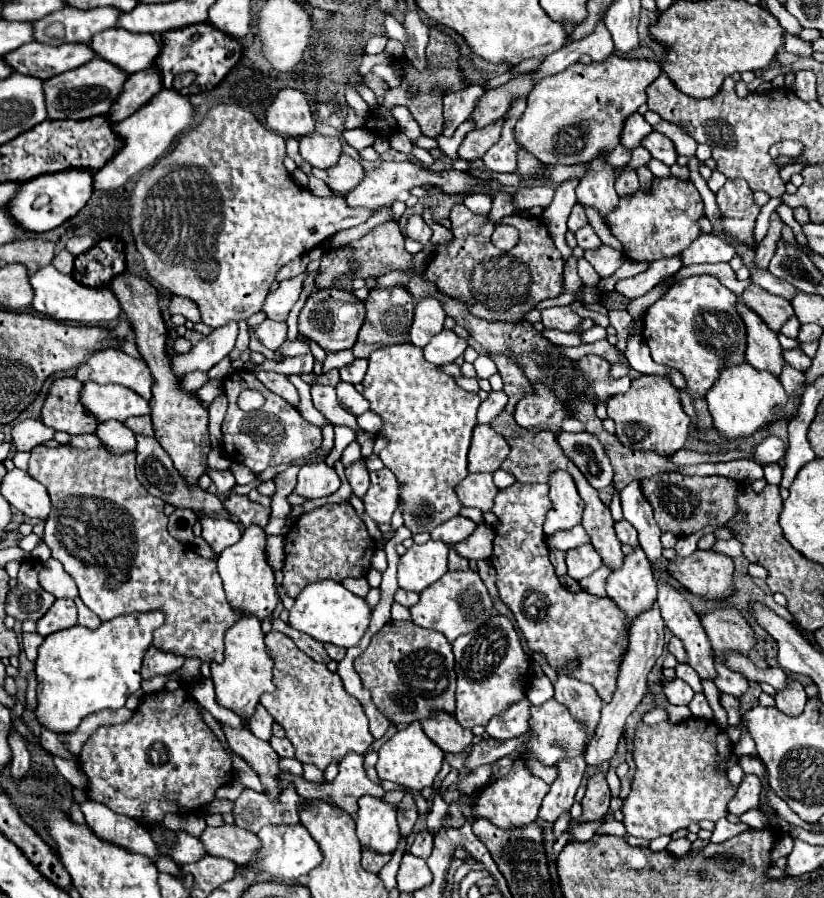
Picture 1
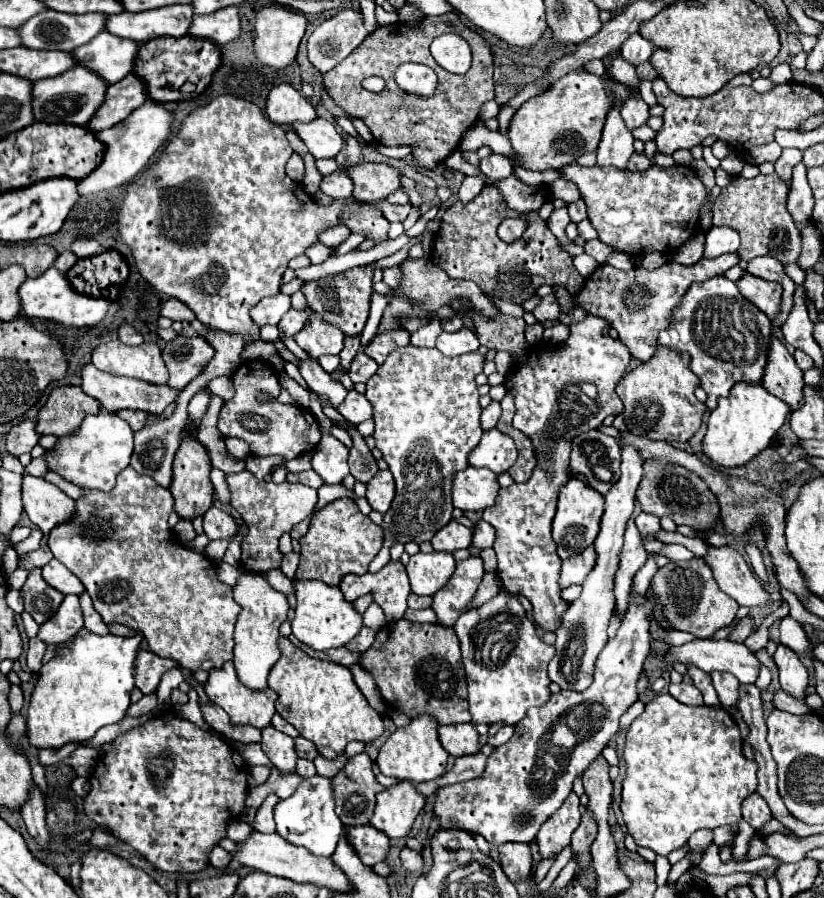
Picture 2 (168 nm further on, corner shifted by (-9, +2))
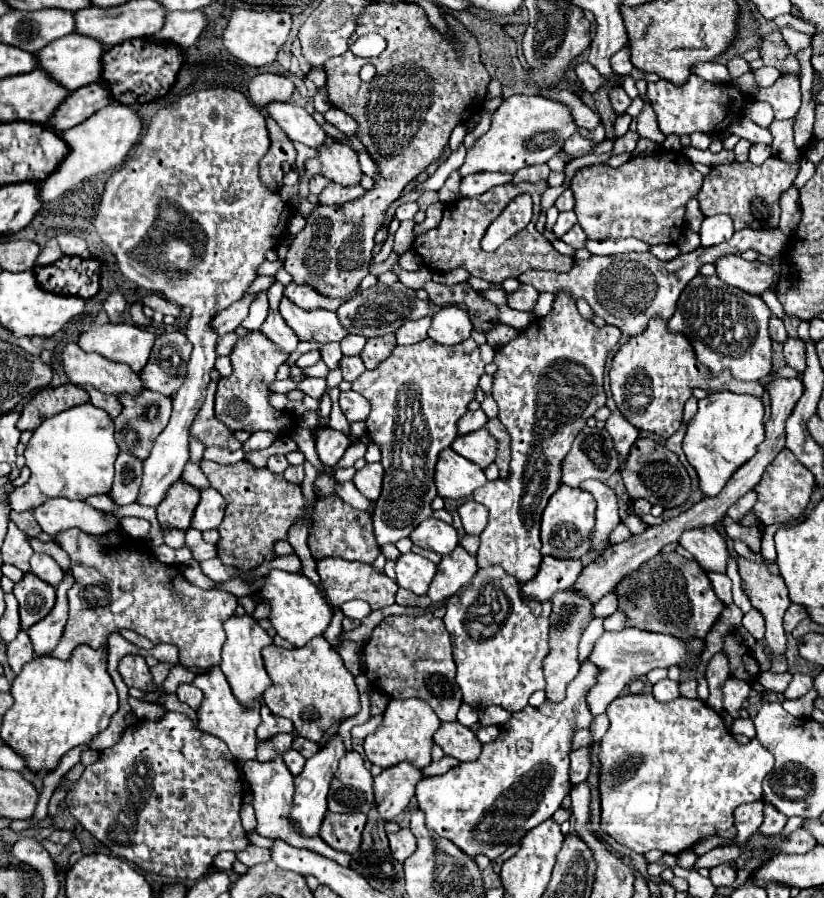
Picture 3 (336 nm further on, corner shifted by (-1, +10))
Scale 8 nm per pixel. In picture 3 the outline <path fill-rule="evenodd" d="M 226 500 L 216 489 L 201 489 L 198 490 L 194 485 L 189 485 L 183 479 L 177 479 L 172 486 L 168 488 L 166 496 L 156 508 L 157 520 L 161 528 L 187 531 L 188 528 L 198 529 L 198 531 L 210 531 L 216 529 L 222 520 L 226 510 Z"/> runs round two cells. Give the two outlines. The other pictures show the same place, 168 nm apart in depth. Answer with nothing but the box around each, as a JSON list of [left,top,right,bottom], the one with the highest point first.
[[156,479,200,531],[191,489,226,532]]

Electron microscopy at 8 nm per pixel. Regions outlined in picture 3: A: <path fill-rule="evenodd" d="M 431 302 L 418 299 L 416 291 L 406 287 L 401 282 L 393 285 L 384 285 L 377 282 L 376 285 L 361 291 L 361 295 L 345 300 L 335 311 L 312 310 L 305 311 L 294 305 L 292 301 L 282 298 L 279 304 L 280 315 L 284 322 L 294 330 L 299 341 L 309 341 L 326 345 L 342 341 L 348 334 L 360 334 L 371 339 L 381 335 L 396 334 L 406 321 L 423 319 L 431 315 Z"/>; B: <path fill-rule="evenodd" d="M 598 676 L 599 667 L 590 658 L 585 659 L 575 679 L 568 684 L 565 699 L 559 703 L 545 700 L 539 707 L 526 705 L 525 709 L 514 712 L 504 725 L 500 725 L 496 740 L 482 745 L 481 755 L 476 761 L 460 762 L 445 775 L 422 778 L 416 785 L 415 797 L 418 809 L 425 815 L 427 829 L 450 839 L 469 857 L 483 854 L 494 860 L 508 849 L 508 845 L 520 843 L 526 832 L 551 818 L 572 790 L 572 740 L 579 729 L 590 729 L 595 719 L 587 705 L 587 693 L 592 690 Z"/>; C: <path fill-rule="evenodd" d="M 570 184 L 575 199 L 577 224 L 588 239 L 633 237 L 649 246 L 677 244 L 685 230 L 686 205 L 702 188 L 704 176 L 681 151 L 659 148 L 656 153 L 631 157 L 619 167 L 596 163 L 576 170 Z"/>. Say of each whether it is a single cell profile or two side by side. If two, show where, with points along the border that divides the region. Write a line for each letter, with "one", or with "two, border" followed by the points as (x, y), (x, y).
A: two, border (335, 312), (338, 322), (349, 333)
B: one
C: one

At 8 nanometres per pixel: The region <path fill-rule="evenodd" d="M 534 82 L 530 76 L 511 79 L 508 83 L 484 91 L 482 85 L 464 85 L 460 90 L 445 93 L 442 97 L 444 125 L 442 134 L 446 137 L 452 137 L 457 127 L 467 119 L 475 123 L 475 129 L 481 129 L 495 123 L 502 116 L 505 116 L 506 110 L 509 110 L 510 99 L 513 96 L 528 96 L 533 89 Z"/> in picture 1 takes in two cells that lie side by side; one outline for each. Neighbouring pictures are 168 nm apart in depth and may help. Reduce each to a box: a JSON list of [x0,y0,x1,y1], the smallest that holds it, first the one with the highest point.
[[468,76,533,129],[443,85,483,136]]

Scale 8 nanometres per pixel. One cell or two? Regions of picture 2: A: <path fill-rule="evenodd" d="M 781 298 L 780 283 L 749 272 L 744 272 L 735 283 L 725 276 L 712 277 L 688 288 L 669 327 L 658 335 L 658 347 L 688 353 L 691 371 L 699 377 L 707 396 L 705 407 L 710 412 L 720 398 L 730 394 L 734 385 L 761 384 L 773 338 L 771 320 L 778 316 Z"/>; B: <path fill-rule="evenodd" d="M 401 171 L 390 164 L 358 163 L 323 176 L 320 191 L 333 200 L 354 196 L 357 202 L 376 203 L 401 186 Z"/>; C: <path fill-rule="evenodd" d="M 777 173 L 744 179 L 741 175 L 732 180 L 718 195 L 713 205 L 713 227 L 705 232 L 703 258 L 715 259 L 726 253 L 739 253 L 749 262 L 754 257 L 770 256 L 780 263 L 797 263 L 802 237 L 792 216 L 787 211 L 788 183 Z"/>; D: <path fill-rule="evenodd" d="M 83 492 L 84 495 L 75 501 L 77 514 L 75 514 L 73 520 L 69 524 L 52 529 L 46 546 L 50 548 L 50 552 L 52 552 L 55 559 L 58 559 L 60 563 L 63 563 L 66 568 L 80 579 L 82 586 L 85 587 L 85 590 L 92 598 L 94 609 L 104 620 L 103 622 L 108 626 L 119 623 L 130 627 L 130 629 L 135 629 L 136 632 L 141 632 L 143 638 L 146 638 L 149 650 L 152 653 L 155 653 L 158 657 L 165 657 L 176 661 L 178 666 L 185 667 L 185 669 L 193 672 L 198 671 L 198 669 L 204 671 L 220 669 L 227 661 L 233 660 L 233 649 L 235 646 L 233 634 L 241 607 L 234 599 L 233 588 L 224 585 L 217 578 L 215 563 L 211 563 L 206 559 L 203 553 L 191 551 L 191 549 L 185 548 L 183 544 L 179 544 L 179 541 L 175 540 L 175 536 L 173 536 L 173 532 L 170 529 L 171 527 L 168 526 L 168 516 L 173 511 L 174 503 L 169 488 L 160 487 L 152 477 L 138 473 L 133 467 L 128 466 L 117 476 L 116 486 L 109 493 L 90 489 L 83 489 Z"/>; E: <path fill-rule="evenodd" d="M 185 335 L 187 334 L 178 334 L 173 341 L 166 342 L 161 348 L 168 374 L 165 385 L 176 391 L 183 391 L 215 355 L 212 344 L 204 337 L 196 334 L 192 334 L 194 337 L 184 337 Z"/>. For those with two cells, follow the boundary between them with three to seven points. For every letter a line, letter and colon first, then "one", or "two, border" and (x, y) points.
A: two, border (735, 282), (739, 292), (747, 300), (755, 304), (770, 320)
B: two, border (344, 167), (345, 174), (352, 184), (353, 195)
C: two, border (713, 226), (725, 224), (736, 231), (740, 238), (737, 252)
D: one
E: one

